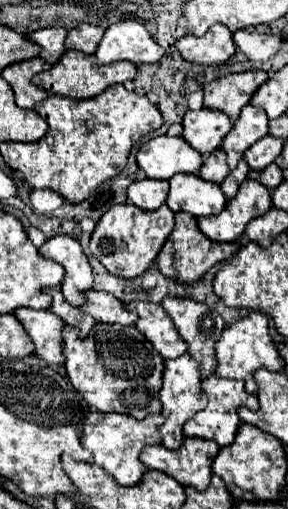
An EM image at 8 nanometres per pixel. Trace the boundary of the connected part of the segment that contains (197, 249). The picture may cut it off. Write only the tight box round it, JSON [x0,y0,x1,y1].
[155,213,239,283]

